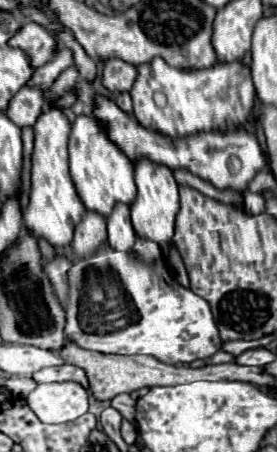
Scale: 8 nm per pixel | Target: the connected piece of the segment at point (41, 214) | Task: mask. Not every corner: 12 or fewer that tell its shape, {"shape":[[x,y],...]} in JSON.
{"shape":[[62,110],[34,124],[24,226],[54,248],[86,214],[68,172]]}

